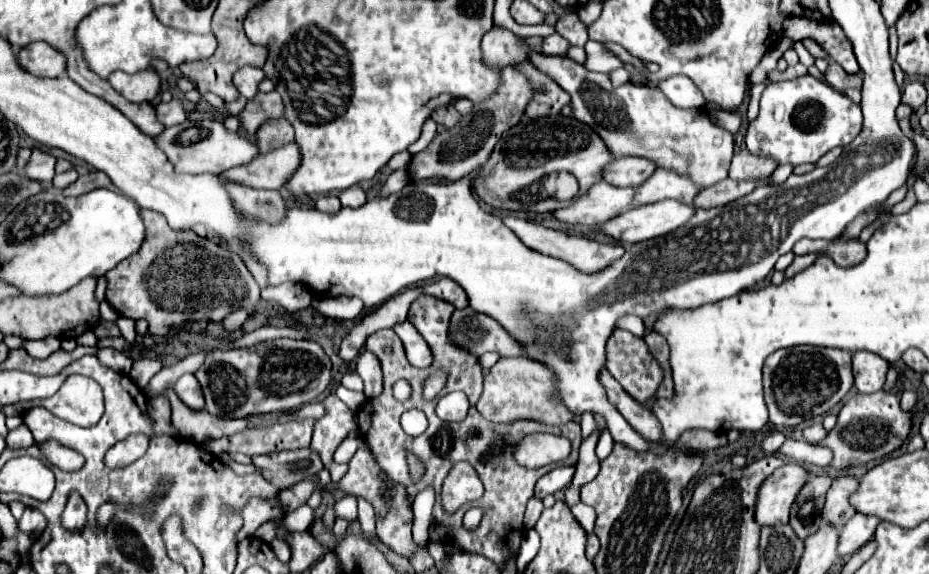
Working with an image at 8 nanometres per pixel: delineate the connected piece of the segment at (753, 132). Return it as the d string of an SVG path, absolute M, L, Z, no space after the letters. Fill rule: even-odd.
M809 74L789 82L769 82L761 94L759 116L749 124L745 144L751 154L771 156L779 164L815 164L835 146L847 146L861 132L861 104L835 92Z

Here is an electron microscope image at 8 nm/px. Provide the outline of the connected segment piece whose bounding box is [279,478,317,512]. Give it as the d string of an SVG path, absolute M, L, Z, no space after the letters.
M303 480L291 488L287 488L285 492L279 492L279 500L281 500L281 506L283 506L283 512L291 512L295 510L297 506L305 504L305 500L311 496L311 492L315 490L315 480Z

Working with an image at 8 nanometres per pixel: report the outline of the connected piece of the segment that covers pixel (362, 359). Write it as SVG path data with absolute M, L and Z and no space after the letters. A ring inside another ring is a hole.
M363 352L357 360L357 374L363 378L365 382L365 396L371 398L371 372L379 370L379 360L375 358L375 354L371 352Z

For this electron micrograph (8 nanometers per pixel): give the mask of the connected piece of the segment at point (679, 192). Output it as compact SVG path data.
M659 168L645 184L639 186L639 192L635 196L633 206L651 204L651 202L667 200L667 198L675 198L679 202L691 204L693 198L699 194L699 190L701 188L689 176Z

